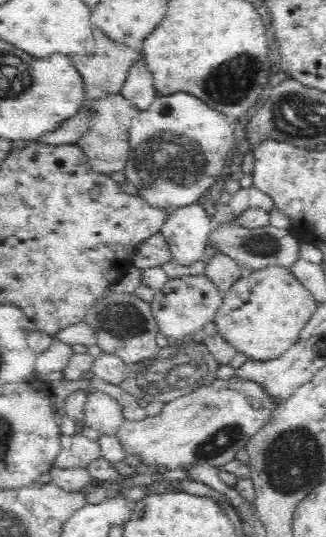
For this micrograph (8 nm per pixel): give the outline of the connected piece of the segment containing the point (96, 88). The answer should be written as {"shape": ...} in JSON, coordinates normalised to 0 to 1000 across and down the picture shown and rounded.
{"shape":[[[285,47],[282,58],[294,78],[294,95],[282,102],[215,102],[212,106],[252,142],[264,186],[319,184],[337,175],[371,173],[405,117],[442,112],[429,91],[417,93],[408,88],[344,76],[291,47]]]}

